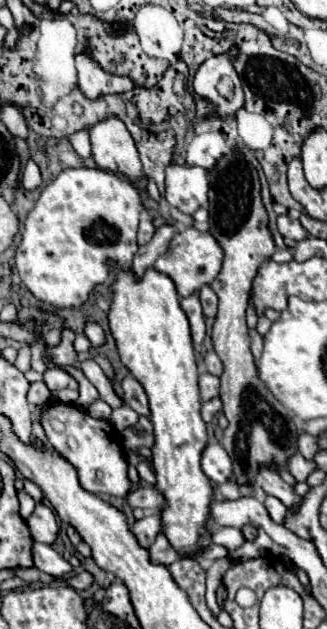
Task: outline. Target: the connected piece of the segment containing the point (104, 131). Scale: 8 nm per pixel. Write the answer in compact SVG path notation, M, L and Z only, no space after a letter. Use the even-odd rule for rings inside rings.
M109 116L107 120L93 124L89 134L93 158L99 168L125 176L131 182L139 182L139 190L147 186L147 176L143 174L135 142L127 132L127 126L117 116Z

